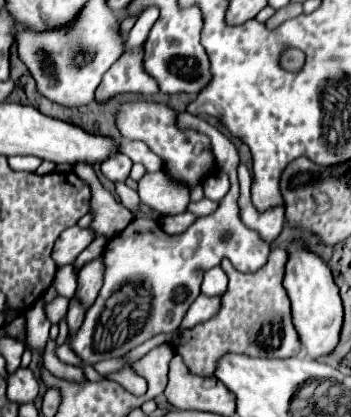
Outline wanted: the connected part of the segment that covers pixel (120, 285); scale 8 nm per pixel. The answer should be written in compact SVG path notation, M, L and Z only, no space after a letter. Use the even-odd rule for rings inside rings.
M182 112L178 124L186 128L198 128L204 132L216 156L216 162L222 172L230 178L228 194L218 202L218 208L208 216L198 216L198 220L182 234L170 236L160 230L160 224L146 218L134 218L118 236L110 238L102 260L104 260L104 284L102 290L86 312L82 328L70 338L74 352L86 362L100 362L106 358L120 358L148 338L172 332L180 326L188 306L200 294L200 282L206 270L218 266L224 256L230 256L230 250L250 250L250 258L266 258L270 254L270 244L260 238L260 234L240 220L238 208L238 178L236 170L240 164L238 150L234 144L208 122ZM222 228L230 228L232 236L228 242L222 242Z

